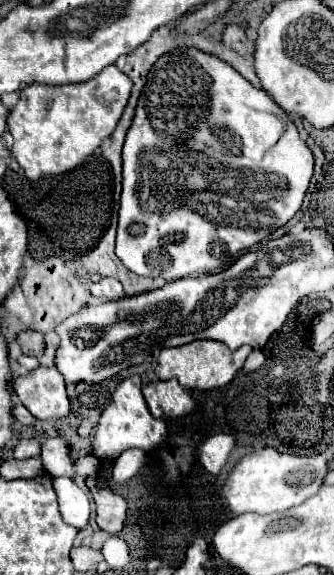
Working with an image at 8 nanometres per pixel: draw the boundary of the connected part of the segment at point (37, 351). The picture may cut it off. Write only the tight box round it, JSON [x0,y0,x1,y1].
[17,330,45,358]

